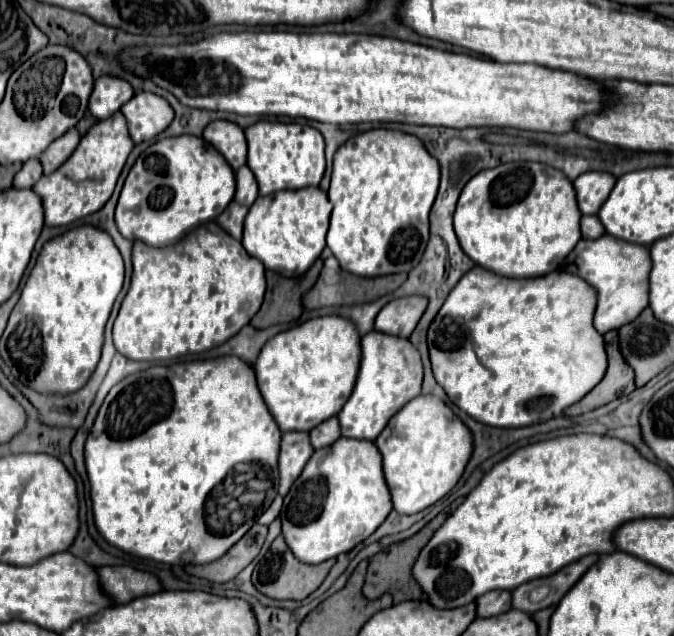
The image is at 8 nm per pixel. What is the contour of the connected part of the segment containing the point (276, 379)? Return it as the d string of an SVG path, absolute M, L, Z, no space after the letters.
M319 316L273 336L255 362L261 396L281 432L309 432L335 416L351 396L359 372L359 332L343 316Z

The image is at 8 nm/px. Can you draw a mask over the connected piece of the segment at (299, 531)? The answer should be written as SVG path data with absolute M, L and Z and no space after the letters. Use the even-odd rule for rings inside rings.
M341 436L335 444L315 450L285 496L279 518L283 522L283 536L293 554L305 564L321 564L349 552L371 536L383 524L391 508L391 494L383 480L381 454L375 444ZM319 480L323 482L321 488Z

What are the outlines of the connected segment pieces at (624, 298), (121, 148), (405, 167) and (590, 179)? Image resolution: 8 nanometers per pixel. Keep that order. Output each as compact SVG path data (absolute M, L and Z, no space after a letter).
M609 234L597 240L579 240L573 252L565 258L563 268L581 276L593 288L597 288L599 302L595 312L595 328L601 334L621 328L623 324L629 324L649 304L649 272L651 272L649 246L623 242Z
M115 112L111 118L93 124L89 132L81 138L75 152L69 156L69 160L63 166L59 166L55 172L41 176L39 184L35 184L33 188L43 198L45 224L65 226L103 208L103 204L113 194L117 178L133 146L135 144L129 136L127 120L121 112Z
M375 128L349 138L333 156L329 200L333 202L327 246L341 268L357 276L409 272L419 264L429 240L429 210L439 188L439 162L419 144L417 136L401 130Z
M585 172L573 186L577 192L577 204L583 214L597 214L607 196L611 194L617 178L609 172Z

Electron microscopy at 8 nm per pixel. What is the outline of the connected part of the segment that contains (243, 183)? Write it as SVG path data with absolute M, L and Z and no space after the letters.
M243 166L243 168L239 168L239 172L235 172L235 178L237 178L235 200L243 206L251 206L255 202L255 198L259 196L259 188L255 184L253 172L247 166Z

